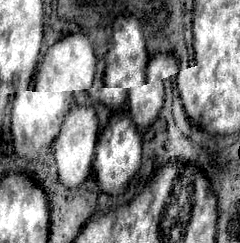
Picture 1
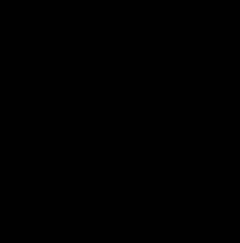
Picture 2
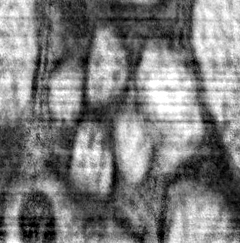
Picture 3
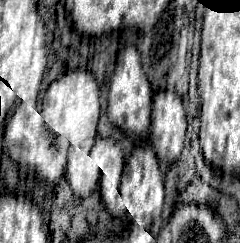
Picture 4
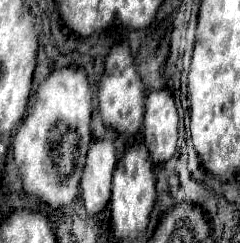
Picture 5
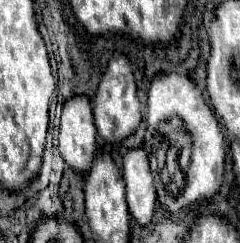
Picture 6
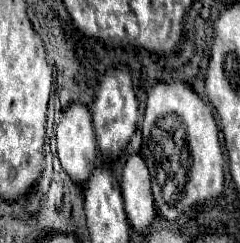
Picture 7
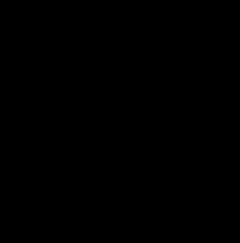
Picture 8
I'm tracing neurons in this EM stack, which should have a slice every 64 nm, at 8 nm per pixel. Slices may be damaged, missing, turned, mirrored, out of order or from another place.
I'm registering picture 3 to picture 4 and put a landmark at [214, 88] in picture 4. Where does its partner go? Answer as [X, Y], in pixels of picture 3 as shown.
[20, 64]

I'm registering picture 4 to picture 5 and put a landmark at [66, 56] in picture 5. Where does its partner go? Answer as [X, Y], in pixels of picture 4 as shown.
[75, 66]

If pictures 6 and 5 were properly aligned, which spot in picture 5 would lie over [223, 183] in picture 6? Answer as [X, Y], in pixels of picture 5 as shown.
[16, 183]

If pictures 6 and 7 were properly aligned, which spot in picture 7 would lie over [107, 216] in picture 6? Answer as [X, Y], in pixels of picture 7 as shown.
[107, 216]

